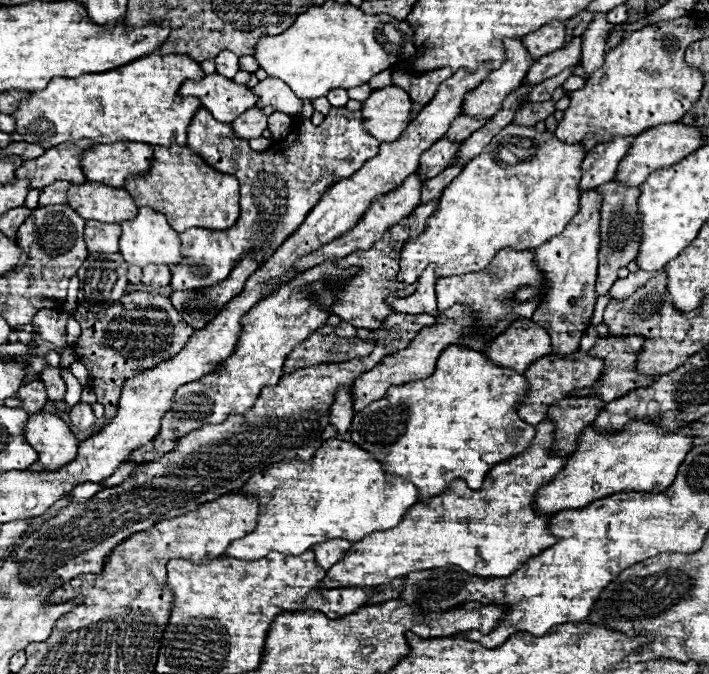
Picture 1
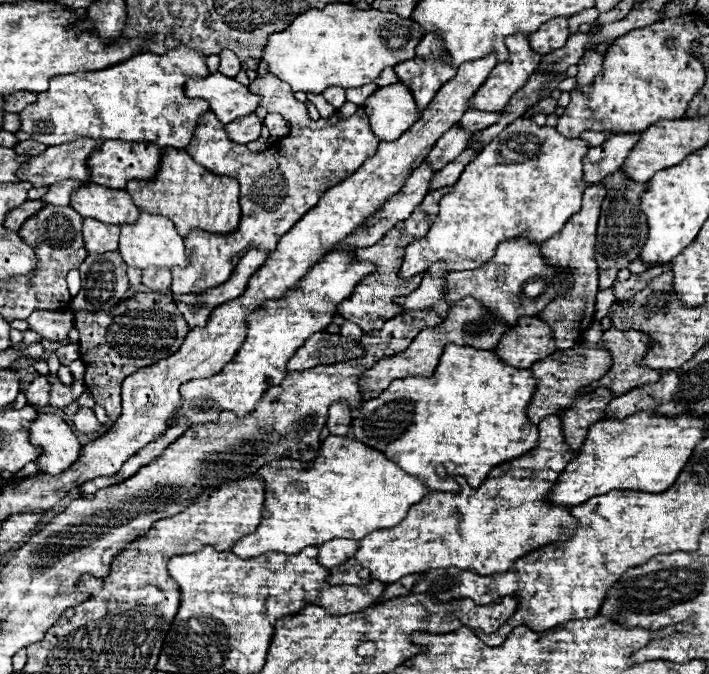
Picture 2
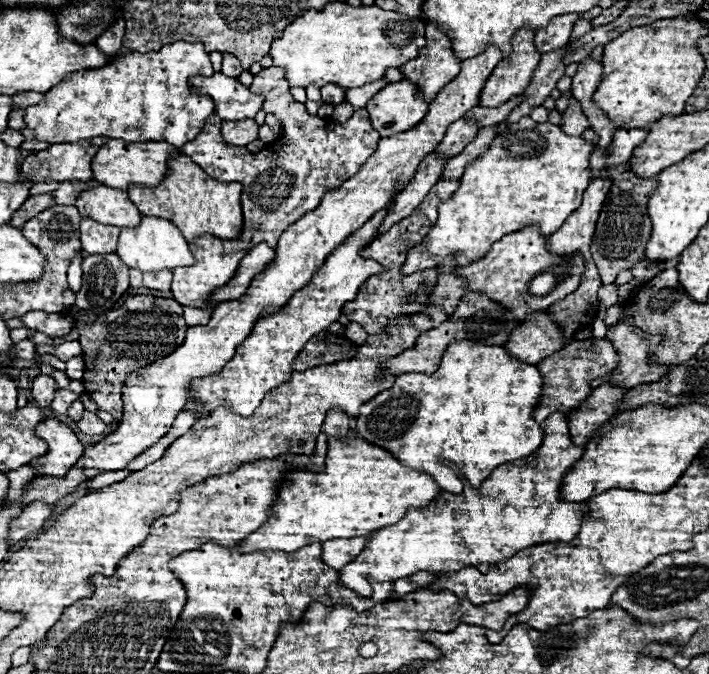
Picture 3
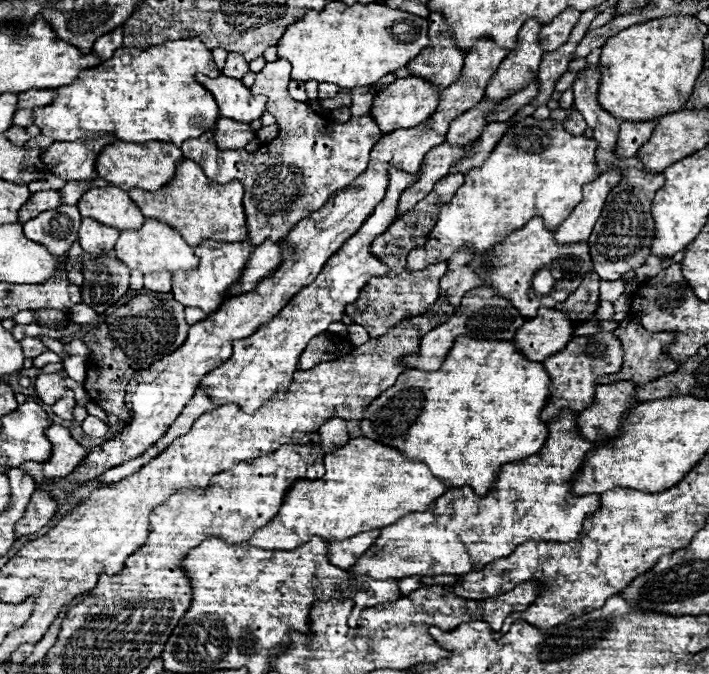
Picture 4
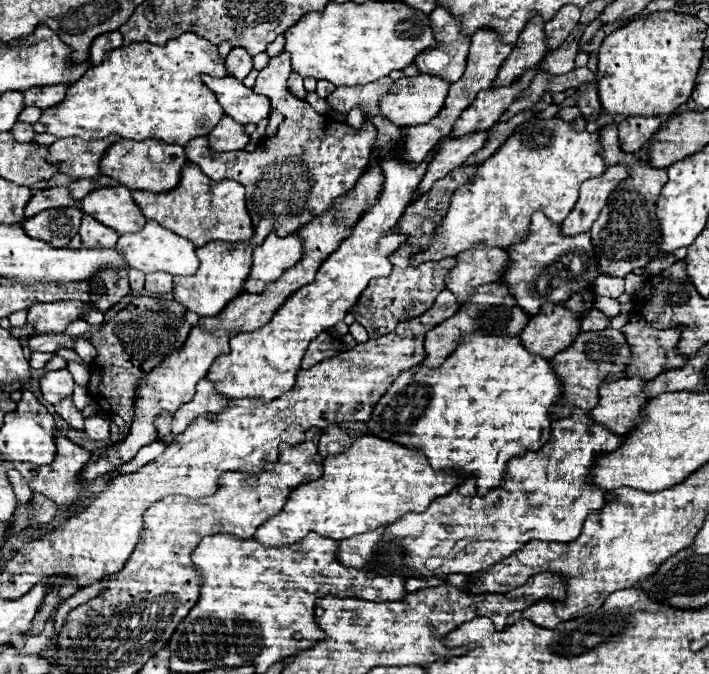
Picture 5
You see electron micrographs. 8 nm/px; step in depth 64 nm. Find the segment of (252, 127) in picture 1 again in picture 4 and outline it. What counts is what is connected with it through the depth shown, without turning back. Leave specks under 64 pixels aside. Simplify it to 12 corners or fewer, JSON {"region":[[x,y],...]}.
{"region":[[218,120],[216,144],[240,150],[256,138],[250,124]]}

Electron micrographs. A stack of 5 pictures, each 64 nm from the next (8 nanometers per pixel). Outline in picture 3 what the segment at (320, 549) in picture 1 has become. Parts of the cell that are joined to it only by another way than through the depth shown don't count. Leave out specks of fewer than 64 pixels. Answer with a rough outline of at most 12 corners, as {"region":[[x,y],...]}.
{"region":[[366,536],[328,540],[322,562],[338,570],[366,546]]}

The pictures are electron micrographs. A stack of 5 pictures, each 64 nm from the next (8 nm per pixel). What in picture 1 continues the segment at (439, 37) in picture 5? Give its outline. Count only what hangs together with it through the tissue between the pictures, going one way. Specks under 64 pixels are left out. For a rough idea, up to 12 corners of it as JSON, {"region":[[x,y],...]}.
{"region":[[450,68],[392,74],[412,100],[412,118],[452,76]]}

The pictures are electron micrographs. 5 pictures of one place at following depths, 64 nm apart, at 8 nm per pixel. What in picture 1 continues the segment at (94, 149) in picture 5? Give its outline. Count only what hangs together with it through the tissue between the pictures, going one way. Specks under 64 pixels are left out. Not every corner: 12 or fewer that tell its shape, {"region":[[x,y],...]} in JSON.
{"region":[[76,140],[46,150],[16,170],[40,190],[52,180],[82,184],[80,154],[94,146]]}

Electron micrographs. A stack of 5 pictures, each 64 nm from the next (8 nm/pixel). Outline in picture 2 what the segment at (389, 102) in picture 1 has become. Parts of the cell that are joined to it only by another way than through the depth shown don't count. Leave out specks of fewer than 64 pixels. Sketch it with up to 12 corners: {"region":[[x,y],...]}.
{"region":[[404,84],[378,88],[364,110],[386,142],[420,116]]}

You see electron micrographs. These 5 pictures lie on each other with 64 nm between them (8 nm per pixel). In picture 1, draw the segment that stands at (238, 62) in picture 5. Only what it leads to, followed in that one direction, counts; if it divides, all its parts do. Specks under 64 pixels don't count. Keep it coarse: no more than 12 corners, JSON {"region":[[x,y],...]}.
{"region":[[222,50],[216,58],[216,72],[234,78],[238,56]]}

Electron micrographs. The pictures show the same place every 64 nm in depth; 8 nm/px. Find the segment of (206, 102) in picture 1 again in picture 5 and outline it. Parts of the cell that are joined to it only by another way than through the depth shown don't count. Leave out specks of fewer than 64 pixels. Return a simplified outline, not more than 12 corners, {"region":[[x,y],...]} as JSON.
{"region":[[202,76],[224,114],[260,122],[270,102],[240,80]]}

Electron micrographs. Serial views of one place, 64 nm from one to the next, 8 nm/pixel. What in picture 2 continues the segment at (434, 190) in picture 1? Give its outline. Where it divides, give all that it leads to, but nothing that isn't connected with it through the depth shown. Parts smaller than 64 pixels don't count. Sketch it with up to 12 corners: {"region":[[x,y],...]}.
{"region":[[464,150],[430,182],[430,192],[452,186],[478,152]]}

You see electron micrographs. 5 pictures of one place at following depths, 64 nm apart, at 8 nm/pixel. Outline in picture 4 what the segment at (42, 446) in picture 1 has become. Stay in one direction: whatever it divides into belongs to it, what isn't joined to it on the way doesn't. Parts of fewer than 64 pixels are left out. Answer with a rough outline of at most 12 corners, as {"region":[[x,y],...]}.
{"region":[[50,422],[46,438],[52,456],[24,462],[38,484],[64,478],[86,456],[68,428]]}

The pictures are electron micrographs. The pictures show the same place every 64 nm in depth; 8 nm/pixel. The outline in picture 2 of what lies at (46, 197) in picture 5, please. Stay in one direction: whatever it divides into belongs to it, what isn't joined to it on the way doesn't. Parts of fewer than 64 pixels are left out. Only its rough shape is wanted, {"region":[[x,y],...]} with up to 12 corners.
{"region":[[42,200],[26,202],[4,218],[10,232],[18,232],[30,216],[44,208]]}

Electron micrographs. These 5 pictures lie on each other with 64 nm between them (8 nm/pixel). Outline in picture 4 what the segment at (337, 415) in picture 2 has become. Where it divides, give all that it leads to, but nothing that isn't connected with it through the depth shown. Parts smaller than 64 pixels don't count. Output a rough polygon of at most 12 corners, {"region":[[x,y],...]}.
{"region":[[326,420],[318,432],[324,452],[350,440],[346,420]]}

